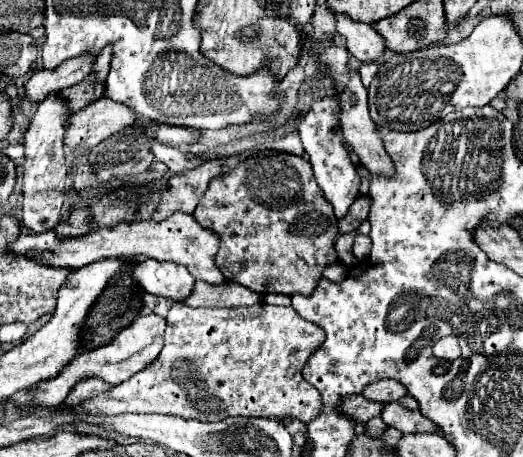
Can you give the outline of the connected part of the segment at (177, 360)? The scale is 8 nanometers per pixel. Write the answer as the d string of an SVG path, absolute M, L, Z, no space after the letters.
M174 303L172 309L168 311L168 327L164 333L164 349L152 365L136 373L136 377L130 377L128 381L116 385L110 393L104 393L100 397L88 399L82 405L74 407L76 411L88 409L88 413L166 413L166 415L178 415L182 419L200 419L200 421L220 421L230 415L242 415L242 417L296 417L298 421L310 423L314 417L320 415L322 411L322 397L320 393L302 377L302 367L306 365L308 357L312 351L324 341L324 331L308 321L304 321L292 307L274 307L274 305L252 305L252 307L224 307L224 309L194 309L184 303Z

